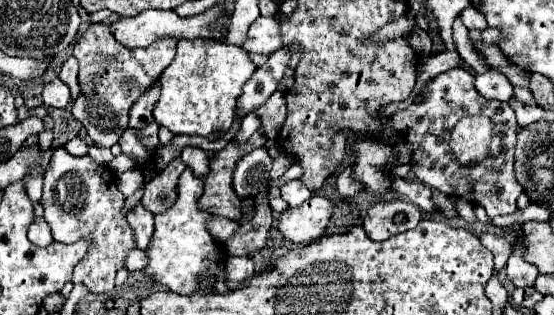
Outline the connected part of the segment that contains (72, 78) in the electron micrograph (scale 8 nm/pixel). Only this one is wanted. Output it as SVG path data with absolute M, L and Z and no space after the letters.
M68 57L68 59L60 65L58 77L70 87L72 97L76 97L76 95L78 95L78 61L76 61L74 57Z

